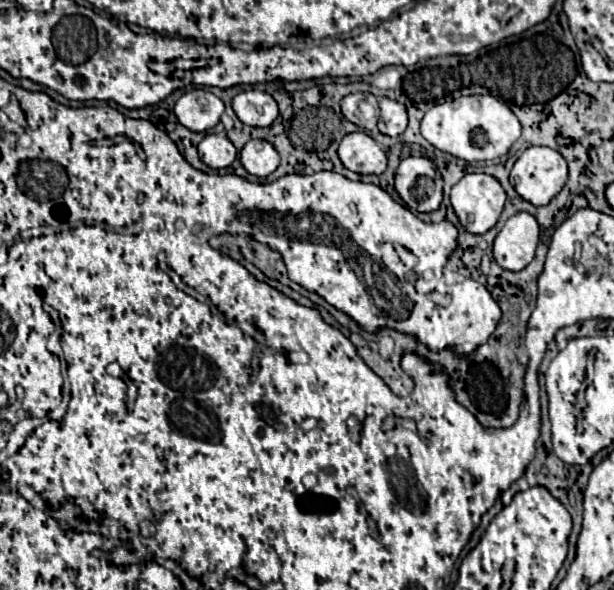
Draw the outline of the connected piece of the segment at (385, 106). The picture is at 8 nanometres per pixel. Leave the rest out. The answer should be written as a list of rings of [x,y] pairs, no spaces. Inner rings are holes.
[[[382,97],[380,99],[380,111],[382,111],[380,113],[380,121],[378,121],[380,133],[390,135],[390,137],[398,137],[408,127],[406,109],[398,101]]]

